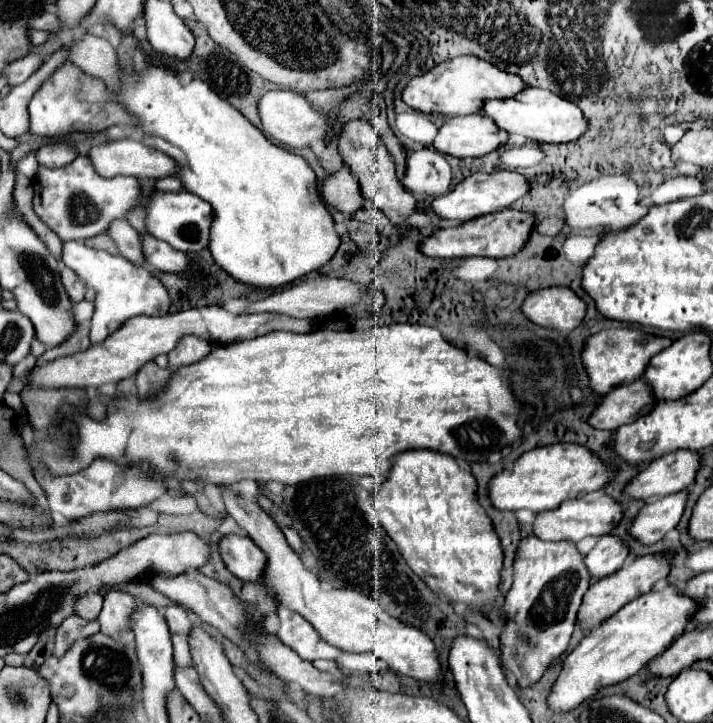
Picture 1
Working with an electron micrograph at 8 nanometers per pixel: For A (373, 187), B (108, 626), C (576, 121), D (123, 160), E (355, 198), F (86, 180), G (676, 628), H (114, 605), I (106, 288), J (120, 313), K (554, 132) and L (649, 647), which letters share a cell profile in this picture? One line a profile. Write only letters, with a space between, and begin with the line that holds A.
A
B H
C K
D
E
F
G L
I J

